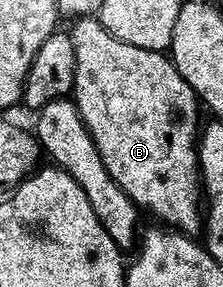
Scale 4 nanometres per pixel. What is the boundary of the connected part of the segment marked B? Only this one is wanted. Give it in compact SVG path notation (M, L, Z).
M96 17L77 19L71 26L70 34L74 41L74 61L76 62L74 85L72 86L71 94L74 96L78 113L82 113L82 121L86 121L86 129L90 129L90 133L94 137L94 145L98 149L98 153L102 153L102 162L106 165L106 170L110 173L110 177L114 177L114 181L118 181L118 185L122 185L122 189L136 203L137 208L141 212L147 213L149 211L156 218L153 220L185 233L196 233L199 227L201 230L202 184L200 182L198 136L202 130L202 118L200 119L202 104L196 97L196 91L190 89L190 85L186 85L182 73L178 73L178 69L173 65L171 58L165 52L138 49L138 45L126 45L122 41L118 41L118 37L110 34L101 25L99 18Z

